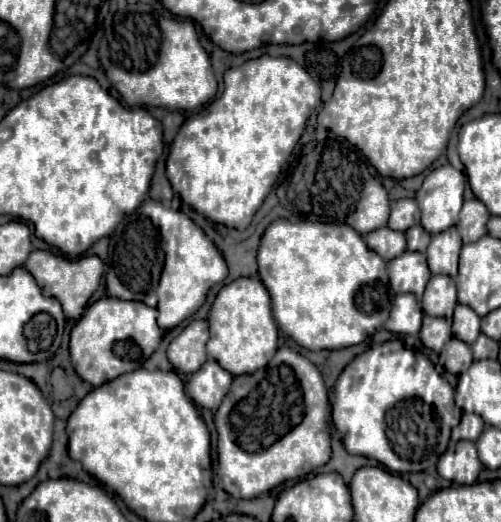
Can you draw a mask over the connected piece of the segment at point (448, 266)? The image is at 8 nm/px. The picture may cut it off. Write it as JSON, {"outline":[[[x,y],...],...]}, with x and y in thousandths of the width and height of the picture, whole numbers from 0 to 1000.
{"outline":[[[906,433],[878,444],[878,448],[866,448],[858,475],[850,479],[858,521],[910,529],[914,525],[918,475],[922,475],[922,460],[918,460],[914,441]]]}

